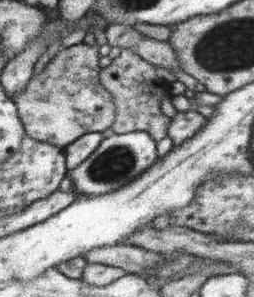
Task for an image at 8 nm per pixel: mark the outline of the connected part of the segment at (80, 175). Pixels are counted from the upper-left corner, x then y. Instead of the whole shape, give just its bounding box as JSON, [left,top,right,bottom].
[67,132,158,195]

